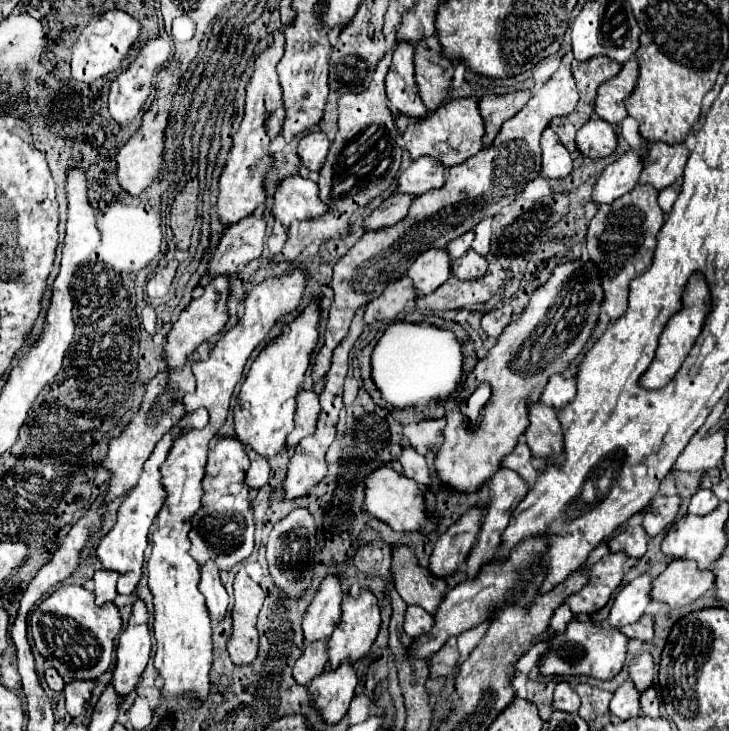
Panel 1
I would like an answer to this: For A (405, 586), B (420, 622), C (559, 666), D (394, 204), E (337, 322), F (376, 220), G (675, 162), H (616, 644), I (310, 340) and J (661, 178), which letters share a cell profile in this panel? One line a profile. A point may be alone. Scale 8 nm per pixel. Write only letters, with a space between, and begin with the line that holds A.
A
B
C H
D F
E
G J
I

